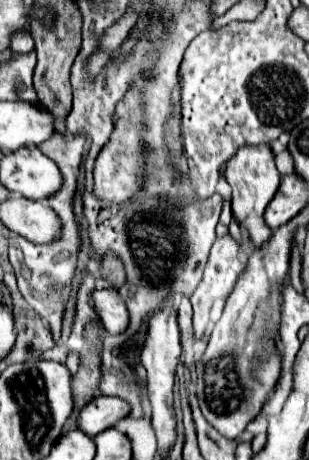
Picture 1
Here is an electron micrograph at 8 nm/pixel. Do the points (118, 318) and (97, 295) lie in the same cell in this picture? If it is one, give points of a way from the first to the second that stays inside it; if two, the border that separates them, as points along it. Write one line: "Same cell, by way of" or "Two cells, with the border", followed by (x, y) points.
Same cell, by way of (106, 310)

